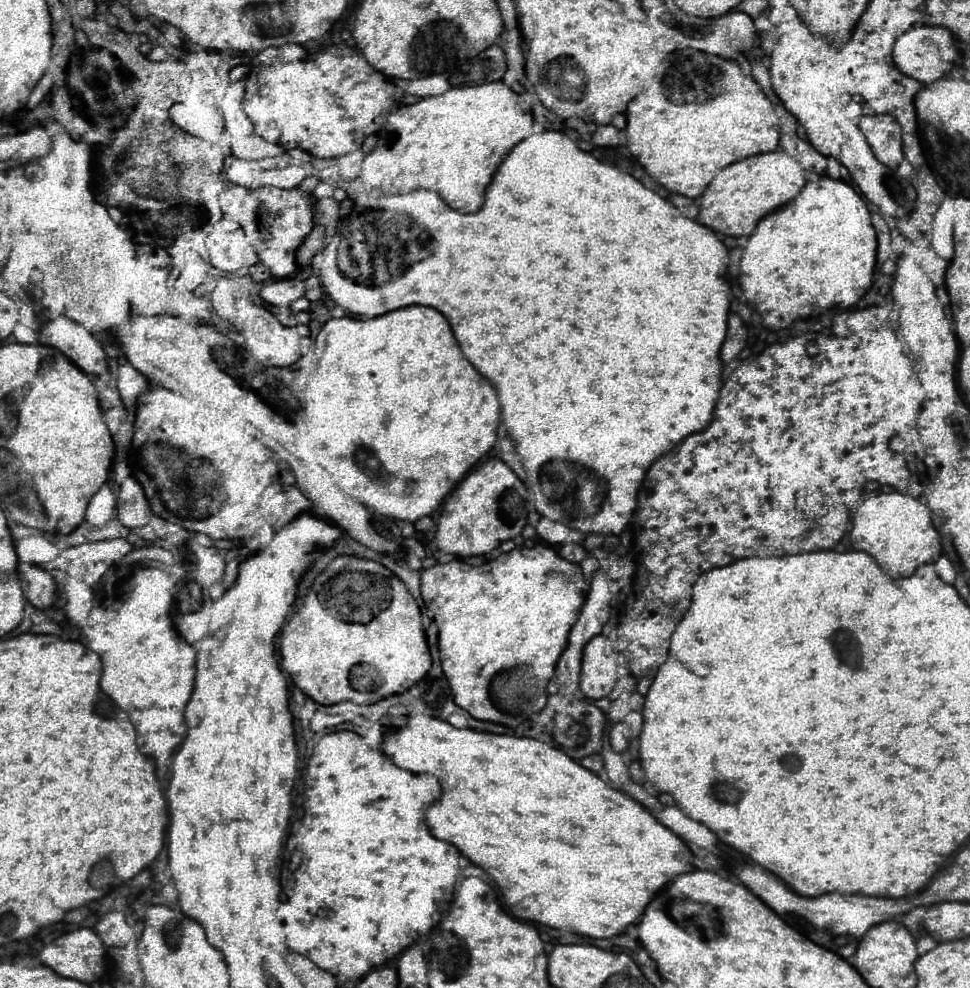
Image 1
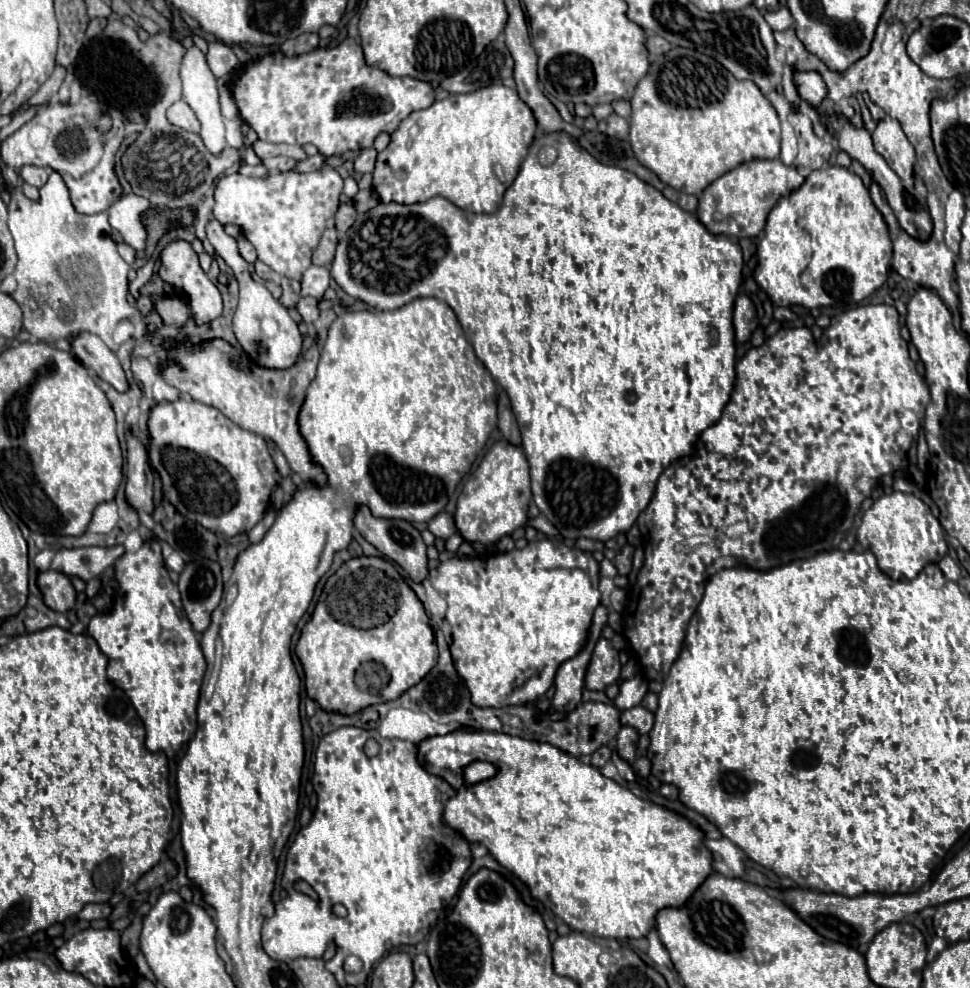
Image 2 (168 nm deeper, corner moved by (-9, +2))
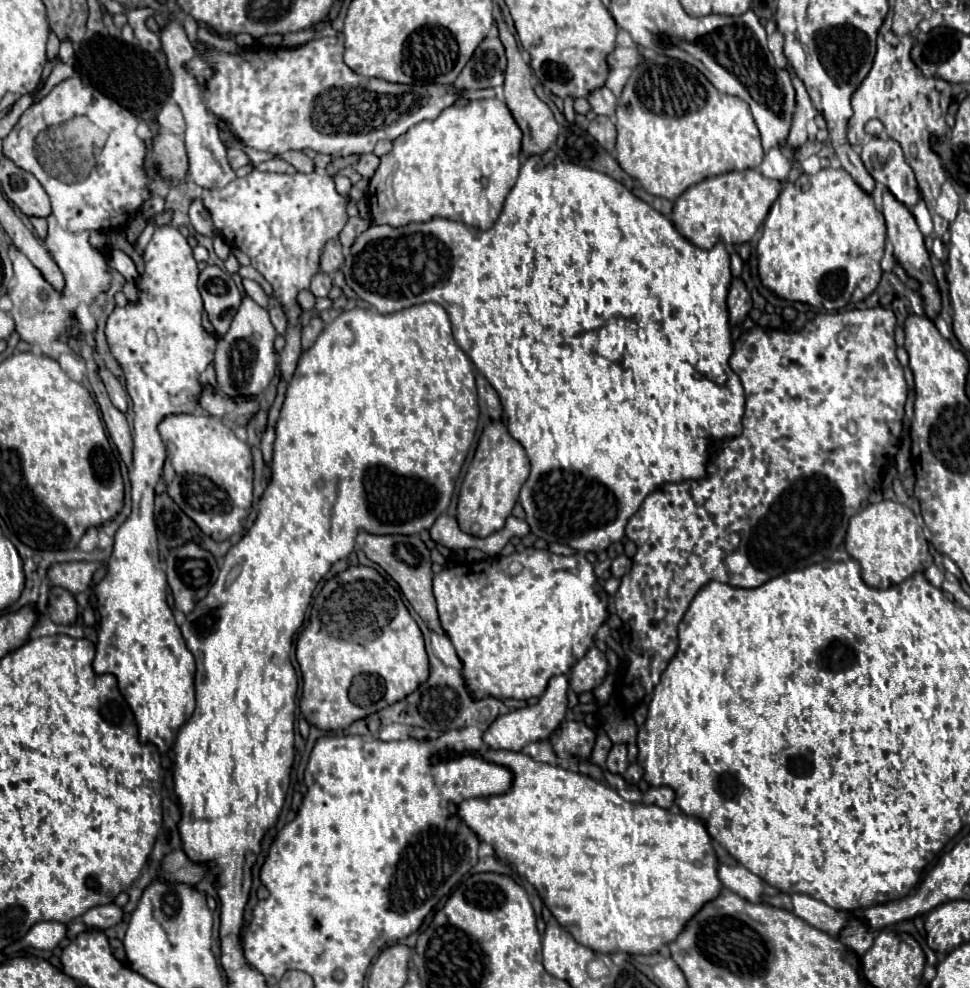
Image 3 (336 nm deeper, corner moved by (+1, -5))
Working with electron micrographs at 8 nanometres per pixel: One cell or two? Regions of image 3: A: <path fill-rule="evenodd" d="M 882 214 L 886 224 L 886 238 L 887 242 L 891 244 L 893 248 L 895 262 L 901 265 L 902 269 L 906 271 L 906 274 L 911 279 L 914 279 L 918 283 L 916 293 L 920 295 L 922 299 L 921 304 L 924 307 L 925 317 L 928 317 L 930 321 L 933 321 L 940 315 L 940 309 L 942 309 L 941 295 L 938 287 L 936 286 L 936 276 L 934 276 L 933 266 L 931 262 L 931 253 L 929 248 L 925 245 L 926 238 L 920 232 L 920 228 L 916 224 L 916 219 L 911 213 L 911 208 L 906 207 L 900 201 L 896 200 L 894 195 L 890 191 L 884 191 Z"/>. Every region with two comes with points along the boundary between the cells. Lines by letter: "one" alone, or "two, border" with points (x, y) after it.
A: one

